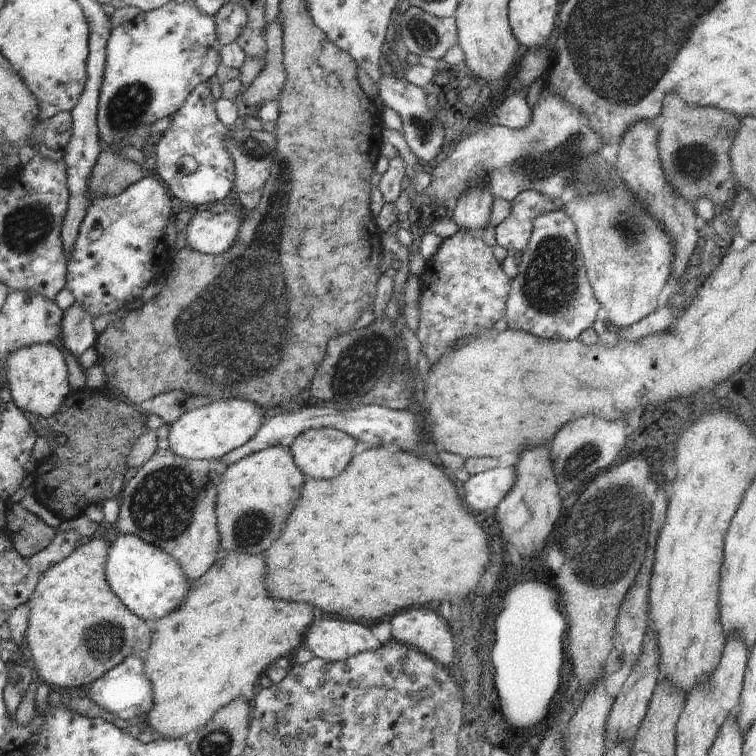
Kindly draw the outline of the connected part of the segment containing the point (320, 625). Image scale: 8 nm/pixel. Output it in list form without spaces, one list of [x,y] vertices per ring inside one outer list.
[[[338,618],[314,620],[305,632],[303,644],[315,657],[326,662],[346,660],[382,646],[371,629],[364,624]]]

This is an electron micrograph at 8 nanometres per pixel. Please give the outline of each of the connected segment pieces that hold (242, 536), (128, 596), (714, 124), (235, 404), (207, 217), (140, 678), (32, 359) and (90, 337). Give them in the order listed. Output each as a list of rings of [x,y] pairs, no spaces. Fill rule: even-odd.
[[[270,447],[245,456],[228,466],[221,483],[217,485],[215,506],[222,548],[229,552],[244,552],[246,554],[246,552],[252,552],[252,540],[254,540],[252,554],[262,554],[264,550],[268,550],[272,546],[272,542],[280,536],[284,521],[298,504],[301,488],[305,482],[306,476],[296,466],[289,447]]]
[[[118,534],[110,544],[105,562],[106,578],[114,594],[128,610],[152,623],[181,605],[190,582],[173,556],[136,535]]]
[[[676,93],[663,98],[661,116],[657,122],[658,152],[662,168],[679,197],[692,206],[698,199],[710,199],[720,212],[732,210],[731,201],[736,196],[735,177],[729,155],[740,120],[716,107],[689,105]],[[726,128],[727,138],[716,138],[718,130]]]
[[[241,397],[214,401],[185,412],[170,425],[169,446],[176,456],[188,460],[221,459],[240,448],[264,424],[264,407]]]
[[[237,208],[217,215],[208,210],[193,210],[193,217],[186,227],[186,246],[205,255],[226,252],[237,239],[243,212]]]
[[[127,656],[117,667],[105,672],[98,680],[90,683],[86,691],[100,708],[104,708],[118,718],[130,720],[135,716],[146,716],[153,707],[153,686],[146,676],[145,664],[139,656]]]
[[[52,343],[22,347],[9,353],[4,382],[10,385],[12,402],[23,412],[47,419],[60,410],[70,394],[68,369],[62,350]]]
[[[76,300],[70,308],[63,311],[61,343],[76,358],[95,346],[98,334],[92,320],[91,314]]]

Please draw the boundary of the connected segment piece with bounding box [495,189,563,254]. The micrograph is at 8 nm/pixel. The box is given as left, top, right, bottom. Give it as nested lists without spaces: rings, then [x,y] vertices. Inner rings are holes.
[[[532,189],[521,192],[512,200],[510,206],[510,215],[496,226],[495,237],[497,244],[513,254],[524,251],[528,246],[533,222],[537,216],[563,208],[560,199],[549,199]]]

